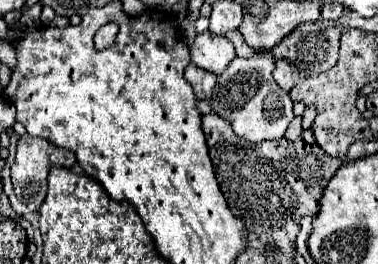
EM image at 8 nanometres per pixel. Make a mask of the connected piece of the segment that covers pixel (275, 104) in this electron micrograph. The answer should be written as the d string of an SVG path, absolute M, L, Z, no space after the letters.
M268 53L248 59L236 57L228 65L228 69L222 75L218 75L216 89L210 97L212 113L226 119L232 125L236 137L252 143L260 143L266 139L280 139L288 123L294 119L292 99L272 79L272 69L266 67L266 59L274 57L270 57Z

